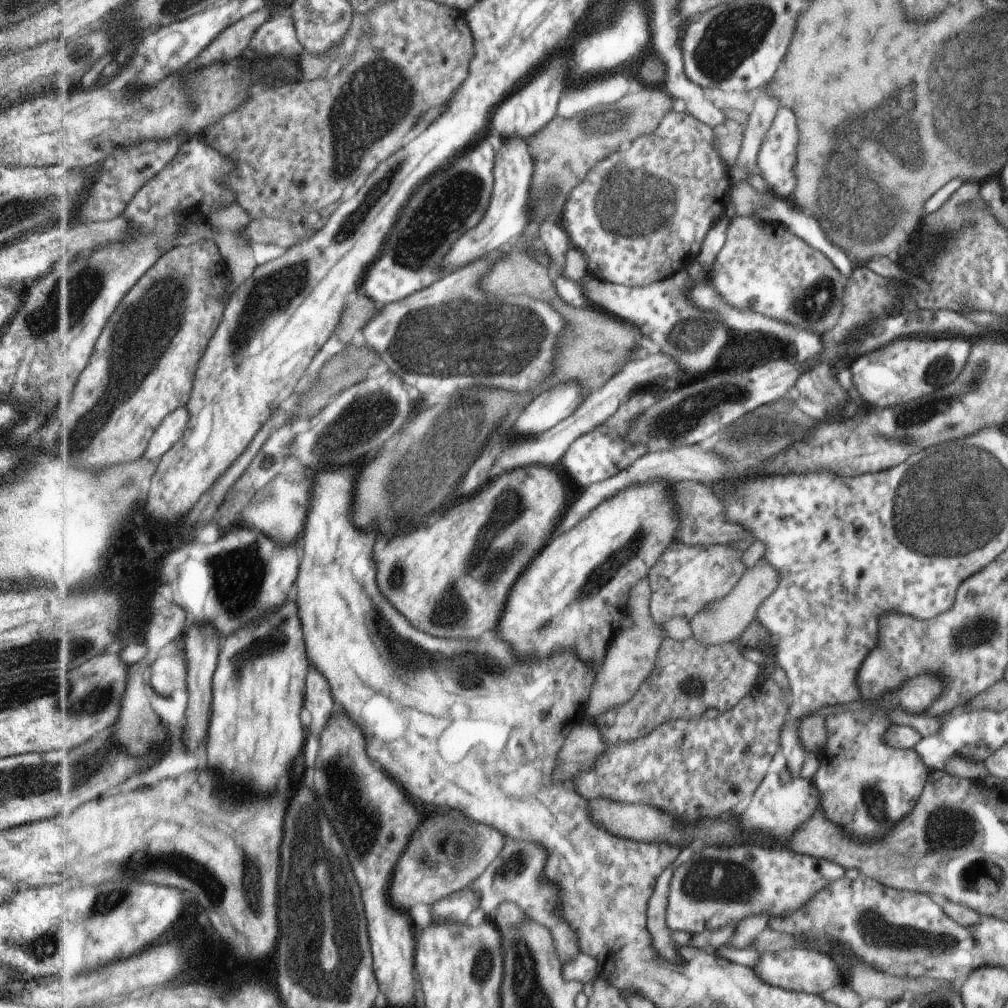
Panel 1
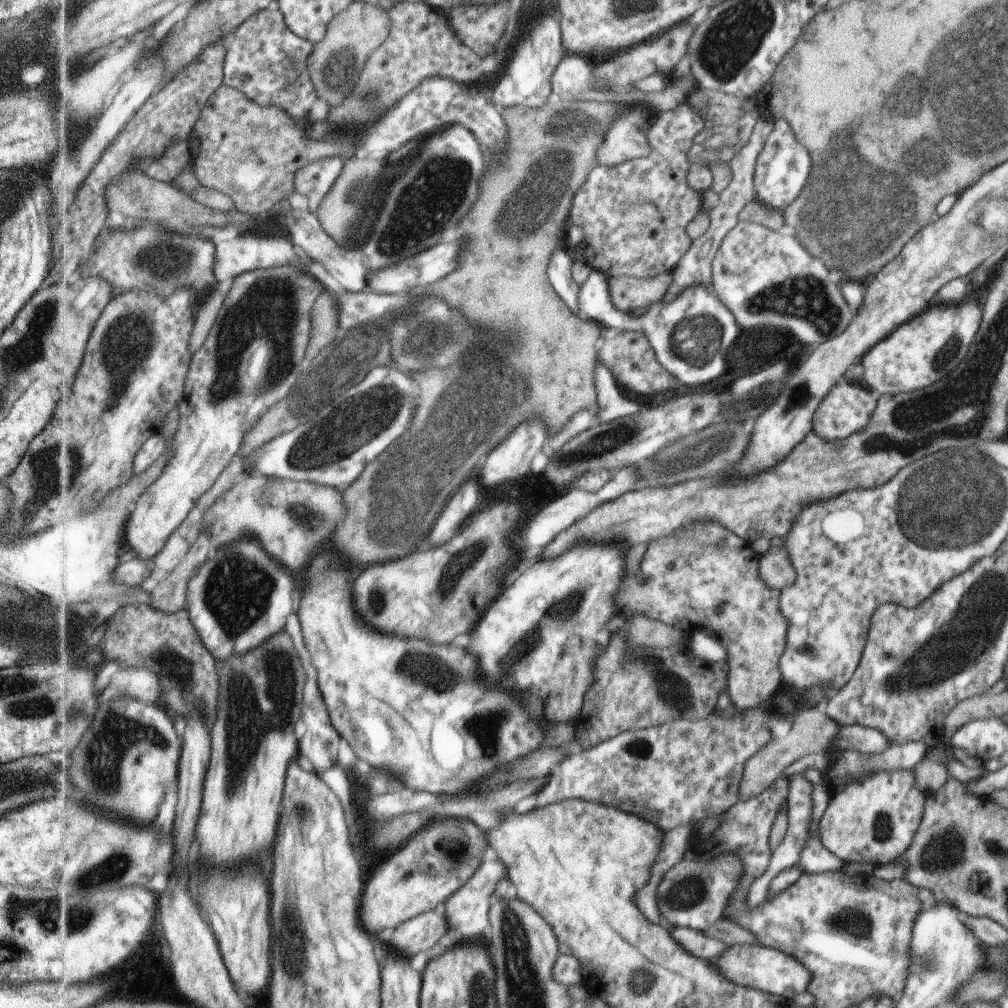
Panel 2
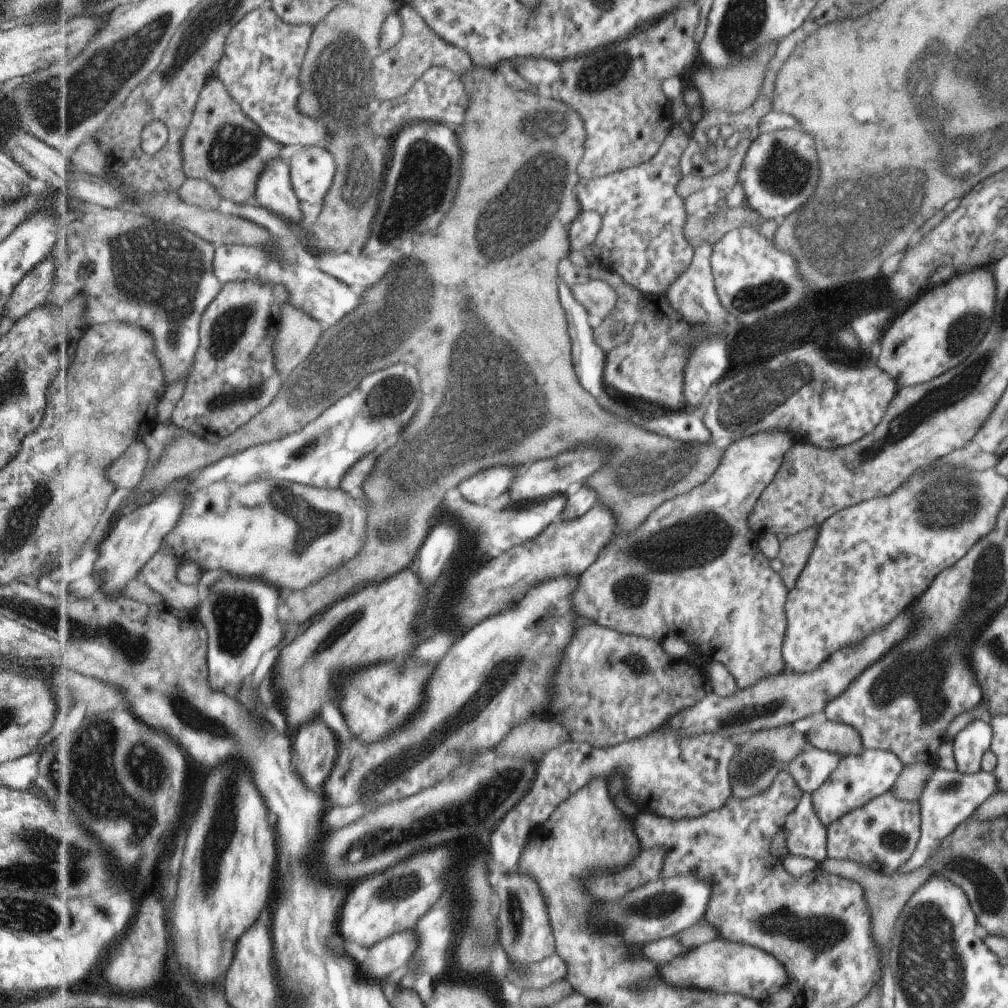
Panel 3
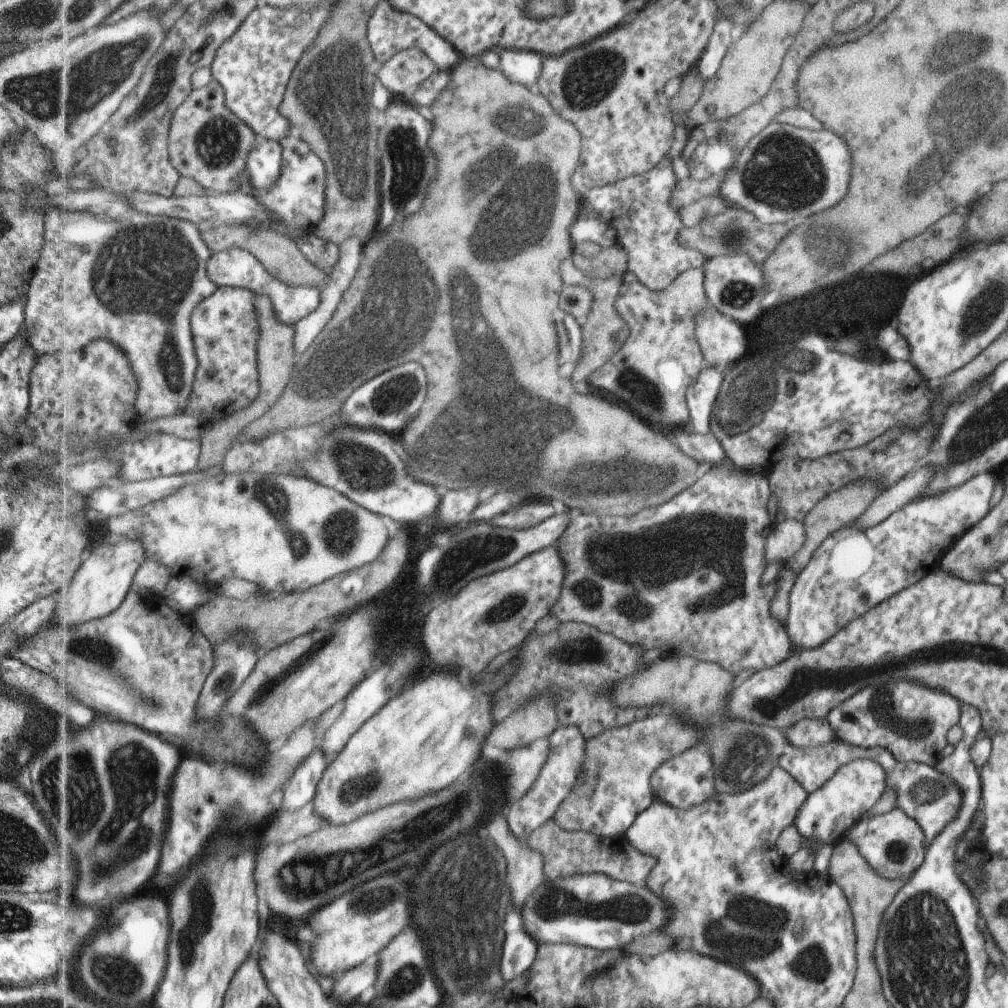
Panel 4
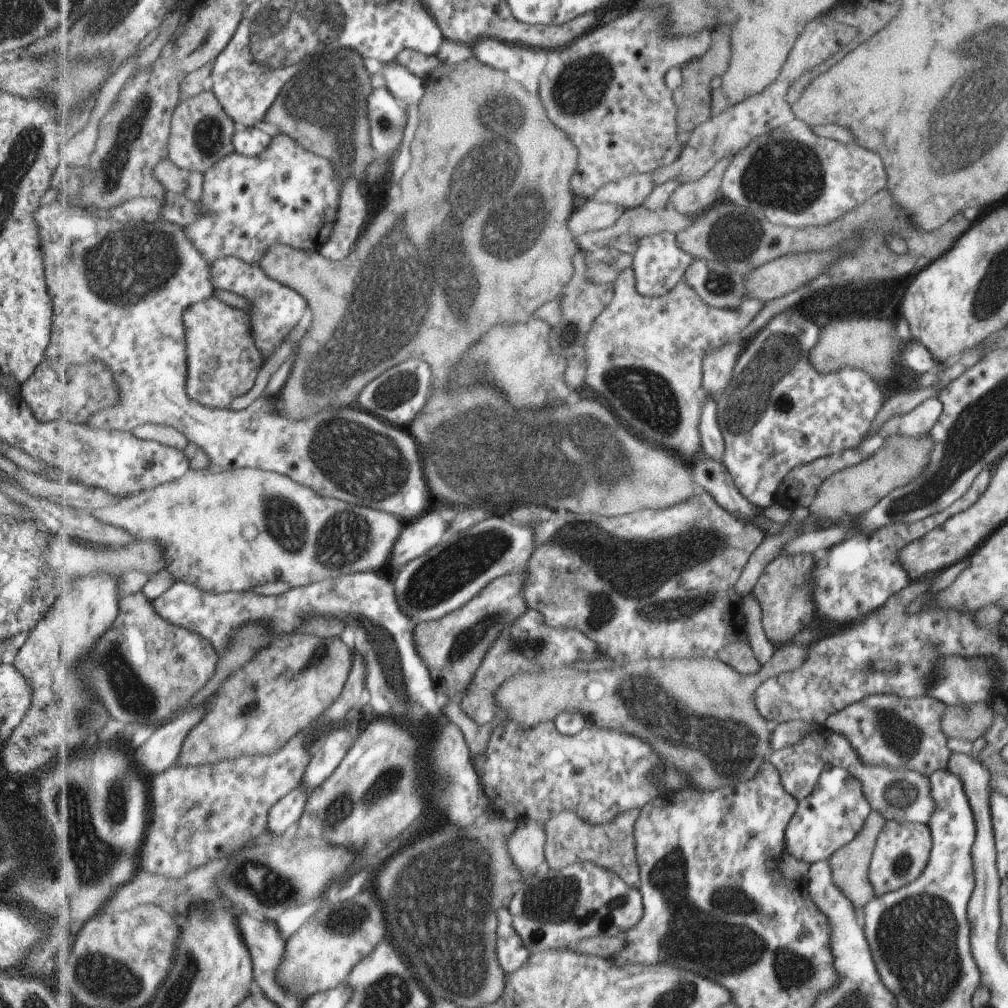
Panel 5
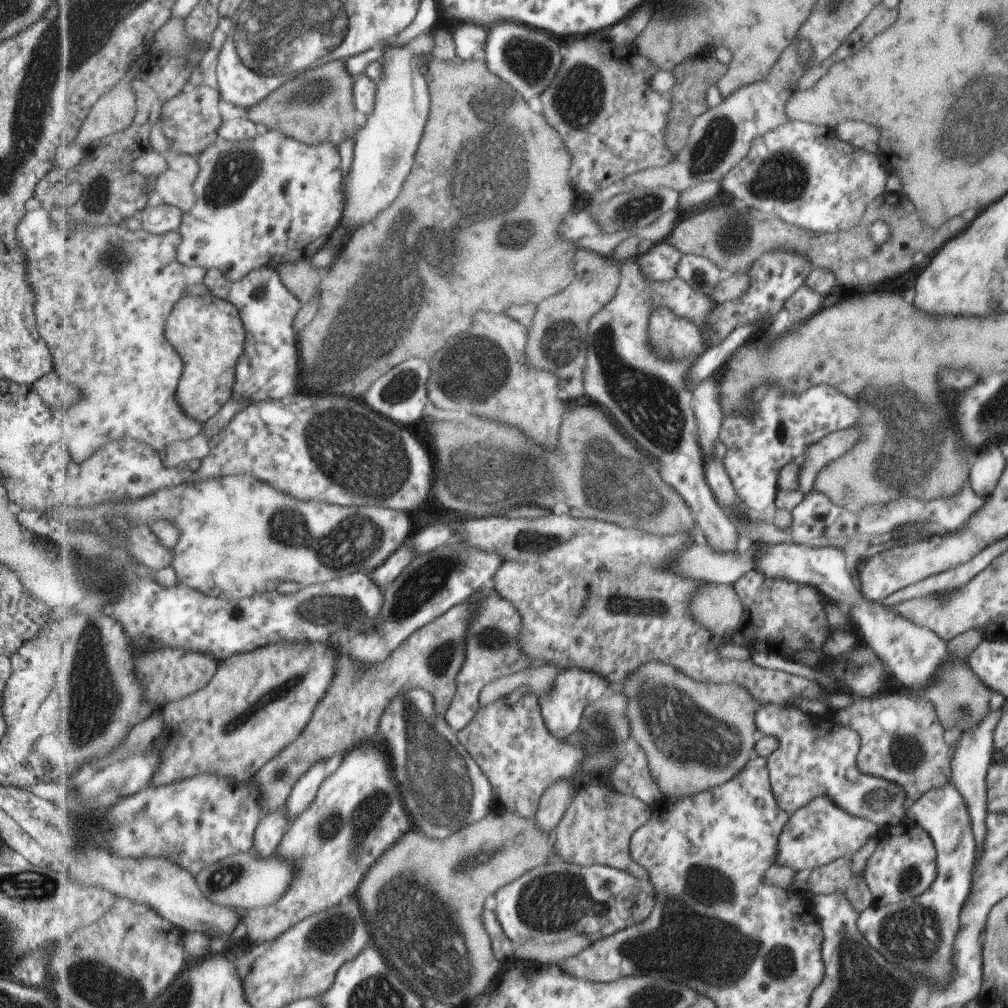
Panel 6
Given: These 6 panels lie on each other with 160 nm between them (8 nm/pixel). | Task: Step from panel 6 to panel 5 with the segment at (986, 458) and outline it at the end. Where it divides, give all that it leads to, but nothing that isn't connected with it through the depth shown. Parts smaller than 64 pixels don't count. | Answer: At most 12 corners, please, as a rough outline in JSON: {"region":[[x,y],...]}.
{"region":[[985,494],[914,523],[854,532],[812,568],[817,618],[845,626],[910,582],[898,550]]}

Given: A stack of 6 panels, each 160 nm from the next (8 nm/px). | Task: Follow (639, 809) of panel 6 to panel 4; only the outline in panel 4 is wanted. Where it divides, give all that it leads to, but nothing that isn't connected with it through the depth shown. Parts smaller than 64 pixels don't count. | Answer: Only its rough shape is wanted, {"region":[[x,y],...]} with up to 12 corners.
{"region":[[553,819],[527,842],[544,876],[600,872],[645,884],[657,864],[627,834],[566,831]]}

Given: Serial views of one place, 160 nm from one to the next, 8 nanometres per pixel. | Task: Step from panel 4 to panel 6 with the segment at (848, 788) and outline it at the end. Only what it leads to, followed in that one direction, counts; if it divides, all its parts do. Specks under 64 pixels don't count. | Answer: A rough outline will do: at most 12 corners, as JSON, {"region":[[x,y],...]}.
{"region":[[818,797],[789,816],[774,863],[798,875],[851,857],[876,824]]}

